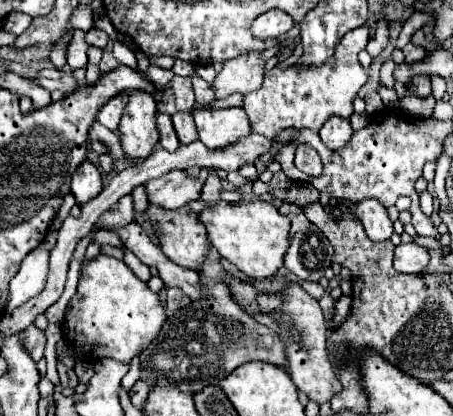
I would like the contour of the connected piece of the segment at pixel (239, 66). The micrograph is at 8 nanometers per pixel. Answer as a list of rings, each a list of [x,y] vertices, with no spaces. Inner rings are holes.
[[[246,53],[242,57],[230,59],[224,63],[224,69],[216,75],[210,89],[216,99],[224,99],[234,93],[252,93],[262,85],[264,77],[264,61],[260,61],[260,53]]]

